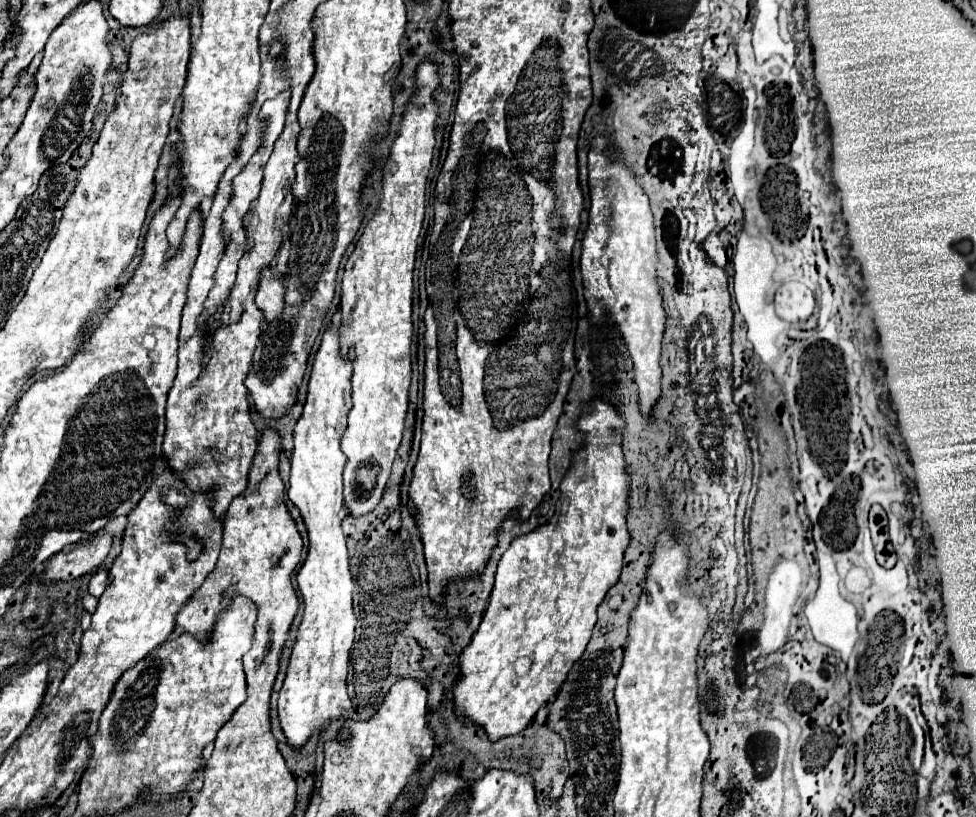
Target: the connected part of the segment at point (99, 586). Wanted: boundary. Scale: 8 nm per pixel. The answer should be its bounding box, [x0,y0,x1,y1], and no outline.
[89,567,109,597]

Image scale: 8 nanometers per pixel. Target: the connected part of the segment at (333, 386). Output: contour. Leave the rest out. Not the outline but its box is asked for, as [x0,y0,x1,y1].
[279,325,355,749]

